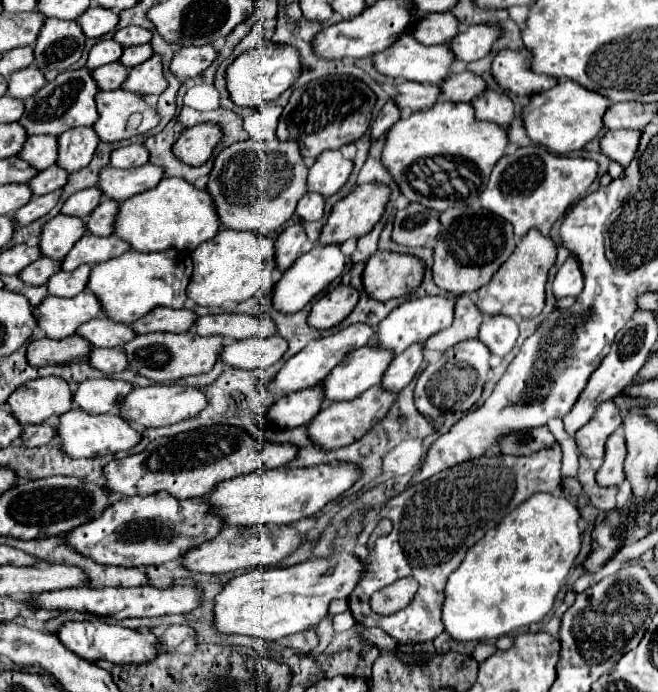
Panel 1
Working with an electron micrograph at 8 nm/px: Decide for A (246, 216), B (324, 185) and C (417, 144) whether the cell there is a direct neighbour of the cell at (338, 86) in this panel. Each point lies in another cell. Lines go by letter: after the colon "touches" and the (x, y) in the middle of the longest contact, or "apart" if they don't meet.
A: touches (296, 146)
B: touches (323, 152)
C: apart

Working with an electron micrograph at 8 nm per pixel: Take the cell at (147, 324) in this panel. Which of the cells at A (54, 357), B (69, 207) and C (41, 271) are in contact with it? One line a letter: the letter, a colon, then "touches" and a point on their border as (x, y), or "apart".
A: apart
B: apart
C: apart

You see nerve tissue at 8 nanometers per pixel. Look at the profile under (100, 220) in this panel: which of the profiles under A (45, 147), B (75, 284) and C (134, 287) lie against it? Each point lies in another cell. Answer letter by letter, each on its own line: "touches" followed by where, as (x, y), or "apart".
A: apart
B: apart
C: apart

